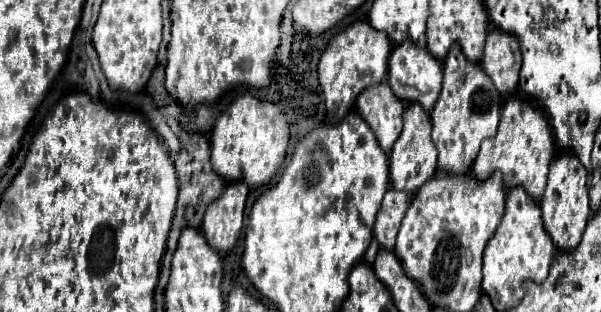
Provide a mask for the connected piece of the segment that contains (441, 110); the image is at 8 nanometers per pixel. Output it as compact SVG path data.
M459 44L451 46L443 60L443 90L431 112L433 144L439 152L439 170L447 174L463 174L471 170L471 164L485 138L493 138L499 124L501 96L491 84L491 78L479 64L465 60Z

